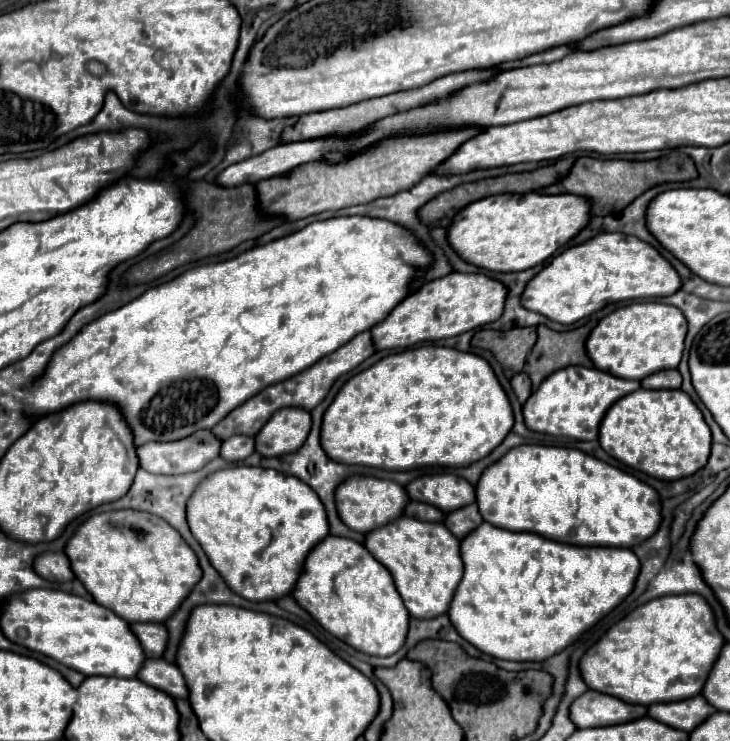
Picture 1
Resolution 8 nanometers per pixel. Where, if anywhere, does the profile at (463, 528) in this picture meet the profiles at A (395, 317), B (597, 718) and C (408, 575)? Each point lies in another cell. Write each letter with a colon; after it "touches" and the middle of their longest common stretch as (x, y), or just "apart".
A: apart
B: apart
C: touches (451, 533)

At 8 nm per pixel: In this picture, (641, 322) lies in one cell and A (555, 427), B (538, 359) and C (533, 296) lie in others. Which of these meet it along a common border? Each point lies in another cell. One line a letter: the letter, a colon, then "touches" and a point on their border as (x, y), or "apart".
A: touches (615, 376)
B: touches (585, 349)
C: touches (642, 300)

